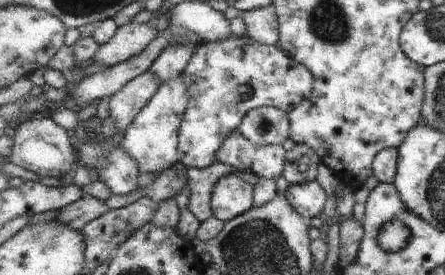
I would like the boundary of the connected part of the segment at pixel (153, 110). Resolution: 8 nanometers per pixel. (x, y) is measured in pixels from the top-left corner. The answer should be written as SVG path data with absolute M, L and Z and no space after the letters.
M185 77L162 85L127 129L121 147L135 159L141 173L159 173L179 162L178 136L189 104Z

